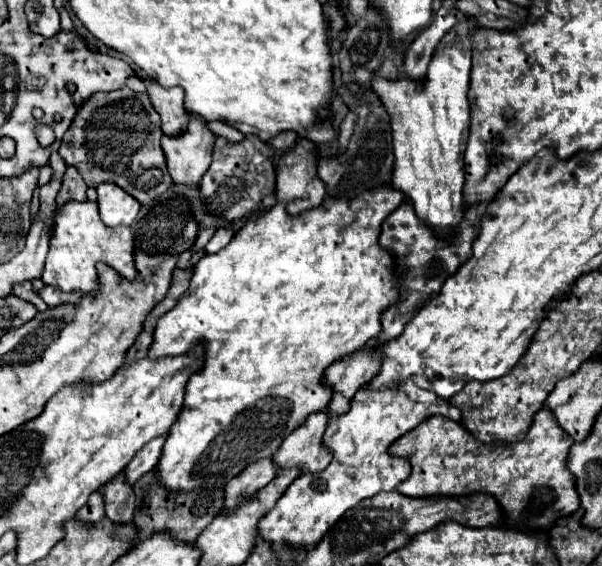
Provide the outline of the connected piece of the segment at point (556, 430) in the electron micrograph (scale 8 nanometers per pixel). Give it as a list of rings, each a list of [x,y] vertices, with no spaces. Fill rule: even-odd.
[[[541,409],[527,433],[527,437],[519,443],[481,443],[473,433],[469,433],[461,423],[447,419],[443,415],[433,415],[419,423],[415,429],[399,437],[389,453],[395,457],[403,457],[411,463],[411,475],[405,479],[397,491],[405,493],[407,497],[433,497],[433,495],[471,495],[471,493],[489,493],[495,495],[499,505],[505,511],[505,523],[503,527],[515,527],[519,531],[527,529],[545,529],[551,527],[559,517],[571,515],[581,507],[579,493],[575,489],[575,475],[567,469],[567,457],[569,449],[573,445],[573,439],[561,431],[561,425],[557,425],[551,409]]]

